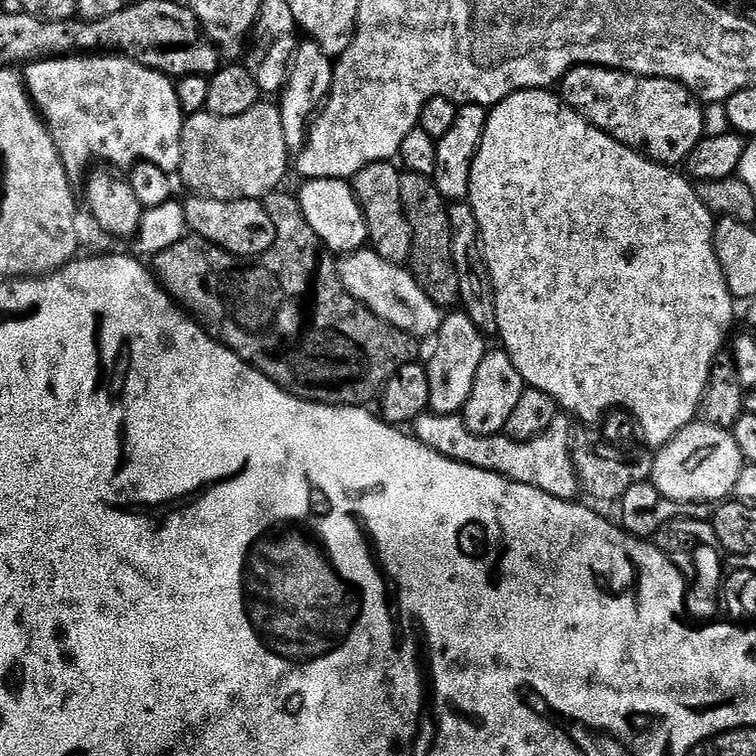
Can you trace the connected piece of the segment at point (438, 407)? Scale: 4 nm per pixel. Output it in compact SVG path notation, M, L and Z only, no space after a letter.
M449 311L441 319L440 329L434 337L436 349L433 350L432 357L426 360L430 378L428 411L436 416L454 416L463 413L470 398L470 390L474 390L474 374L478 374L478 366L482 366L482 358L490 350L490 344L484 340L487 340L485 333L480 332L463 311Z

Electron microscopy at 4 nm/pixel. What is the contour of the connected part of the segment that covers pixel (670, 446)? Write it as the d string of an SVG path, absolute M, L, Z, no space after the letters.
M693 422L651 457L650 483L674 502L724 502L736 491L738 474L745 466L742 450L727 428Z

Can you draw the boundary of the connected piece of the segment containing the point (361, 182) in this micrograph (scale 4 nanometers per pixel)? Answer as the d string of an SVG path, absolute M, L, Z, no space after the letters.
M395 163L371 164L352 177L350 183L356 191L356 201L360 203L360 209L366 218L371 251L386 258L386 262L404 266L409 263L412 255L412 231L404 213L400 174L401 169Z

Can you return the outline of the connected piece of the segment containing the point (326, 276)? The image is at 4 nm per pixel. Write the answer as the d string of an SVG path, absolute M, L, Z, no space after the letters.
M277 190L268 193L263 201L264 208L270 214L270 222L274 222L274 230L276 237L274 238L274 246L270 250L266 250L266 254L245 258L243 256L231 256L226 250L222 250L218 245L212 244L209 240L204 240L201 236L189 234L183 240L174 242L174 246L170 246L170 250L162 250L162 254L158 254L154 258L154 275L161 288L184 309L185 312L191 314L198 321L201 328L213 336L214 339L220 341L229 348L234 354L238 354L238 358L242 358L247 364L257 368L264 376L270 377L278 387L283 388L285 392L289 392L291 396L296 396L300 400L312 400L315 404L334 404L337 406L364 406L369 402L368 395L372 391L383 389L384 385L396 375L398 370L402 370L402 366L413 363L416 352L417 341L409 336L407 332L398 330L394 326L387 324L382 318L378 318L374 313L362 302L358 302L344 288L344 283L340 281L340 269L337 261L322 247L319 238L314 234L314 230L310 230L310 222L306 222L306 218L300 209L300 201L295 195L292 196L285 190Z

